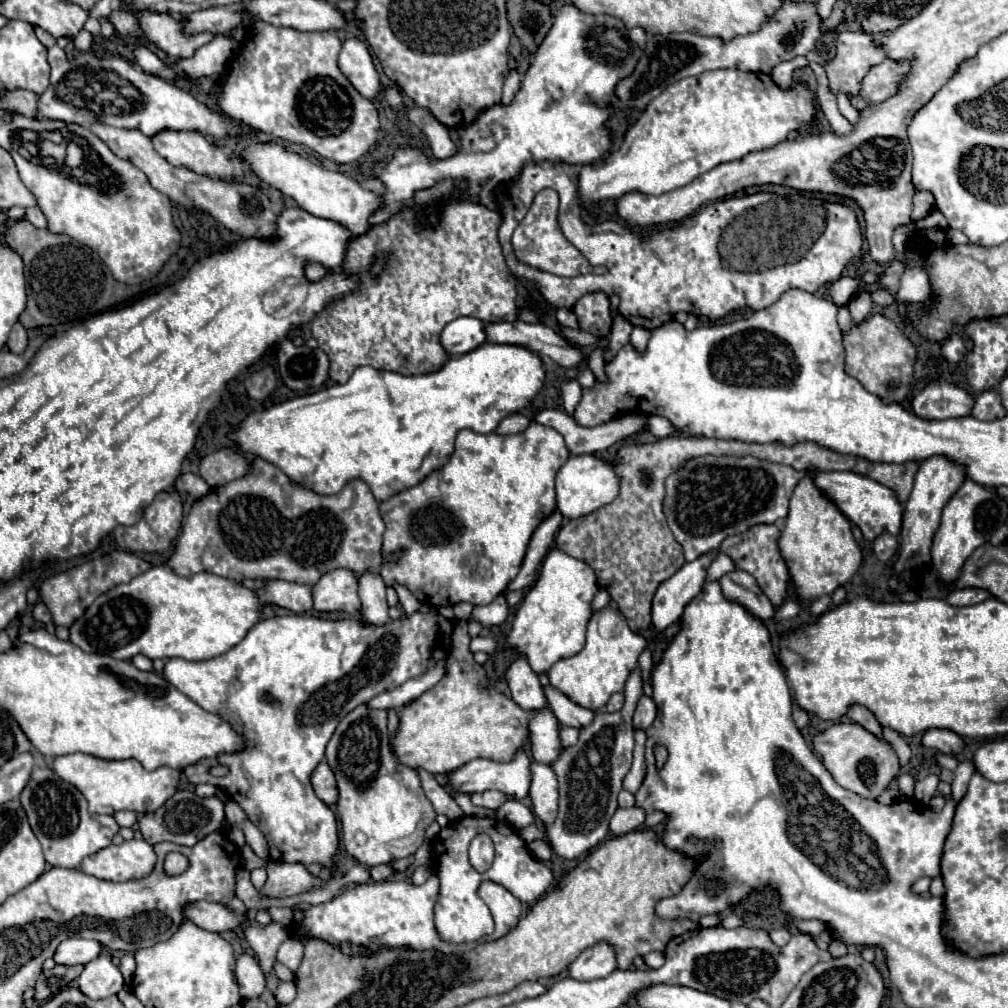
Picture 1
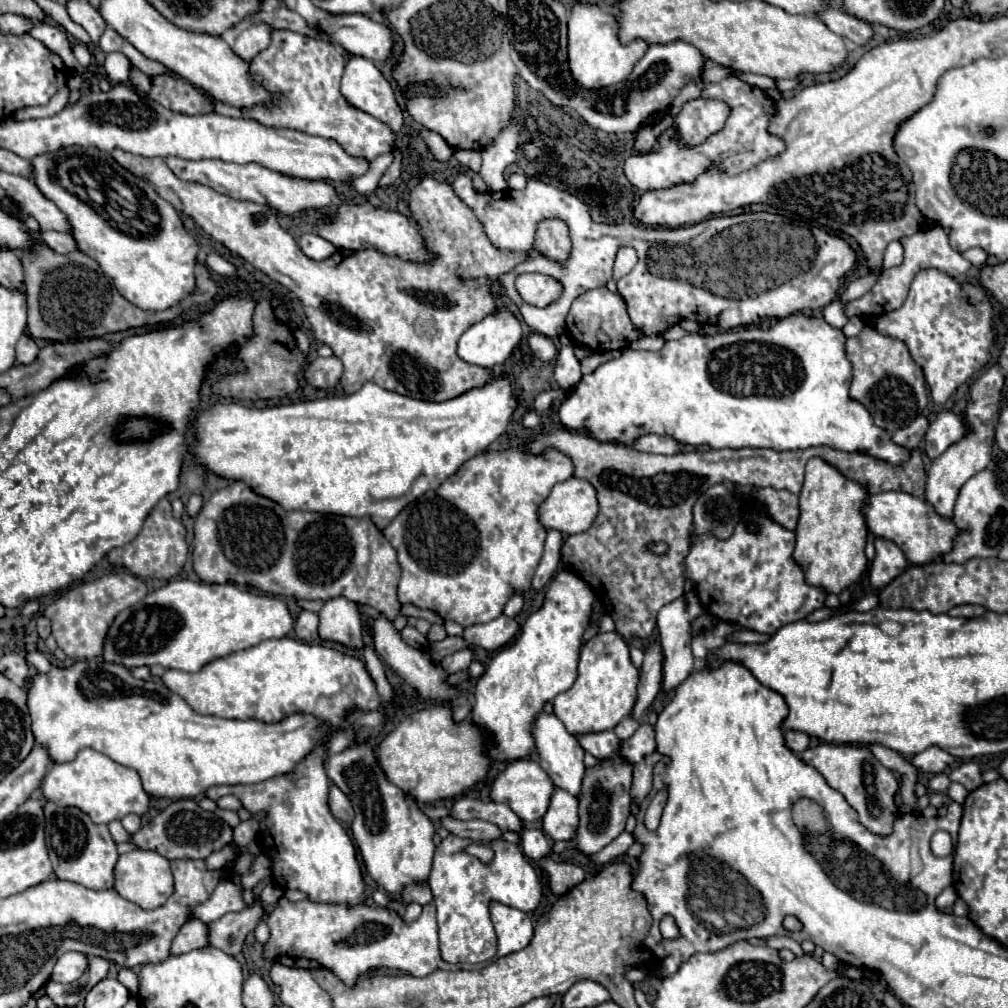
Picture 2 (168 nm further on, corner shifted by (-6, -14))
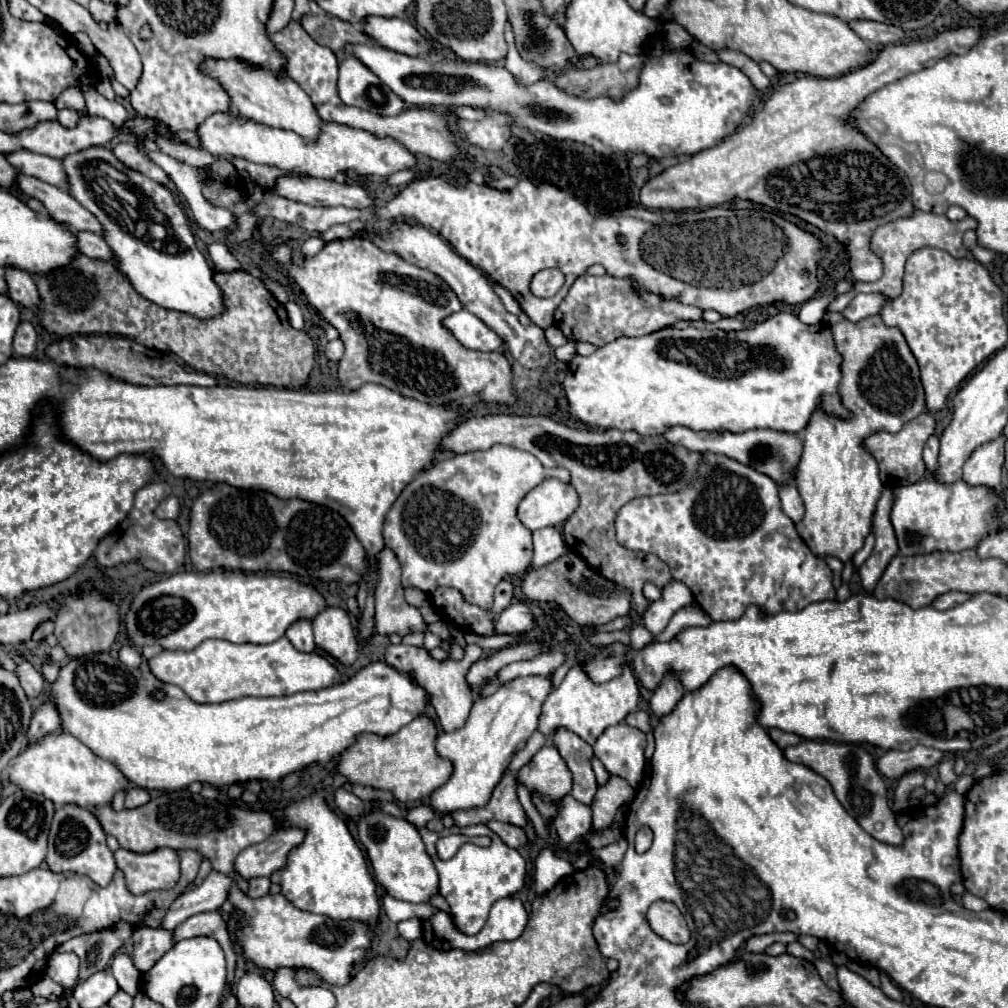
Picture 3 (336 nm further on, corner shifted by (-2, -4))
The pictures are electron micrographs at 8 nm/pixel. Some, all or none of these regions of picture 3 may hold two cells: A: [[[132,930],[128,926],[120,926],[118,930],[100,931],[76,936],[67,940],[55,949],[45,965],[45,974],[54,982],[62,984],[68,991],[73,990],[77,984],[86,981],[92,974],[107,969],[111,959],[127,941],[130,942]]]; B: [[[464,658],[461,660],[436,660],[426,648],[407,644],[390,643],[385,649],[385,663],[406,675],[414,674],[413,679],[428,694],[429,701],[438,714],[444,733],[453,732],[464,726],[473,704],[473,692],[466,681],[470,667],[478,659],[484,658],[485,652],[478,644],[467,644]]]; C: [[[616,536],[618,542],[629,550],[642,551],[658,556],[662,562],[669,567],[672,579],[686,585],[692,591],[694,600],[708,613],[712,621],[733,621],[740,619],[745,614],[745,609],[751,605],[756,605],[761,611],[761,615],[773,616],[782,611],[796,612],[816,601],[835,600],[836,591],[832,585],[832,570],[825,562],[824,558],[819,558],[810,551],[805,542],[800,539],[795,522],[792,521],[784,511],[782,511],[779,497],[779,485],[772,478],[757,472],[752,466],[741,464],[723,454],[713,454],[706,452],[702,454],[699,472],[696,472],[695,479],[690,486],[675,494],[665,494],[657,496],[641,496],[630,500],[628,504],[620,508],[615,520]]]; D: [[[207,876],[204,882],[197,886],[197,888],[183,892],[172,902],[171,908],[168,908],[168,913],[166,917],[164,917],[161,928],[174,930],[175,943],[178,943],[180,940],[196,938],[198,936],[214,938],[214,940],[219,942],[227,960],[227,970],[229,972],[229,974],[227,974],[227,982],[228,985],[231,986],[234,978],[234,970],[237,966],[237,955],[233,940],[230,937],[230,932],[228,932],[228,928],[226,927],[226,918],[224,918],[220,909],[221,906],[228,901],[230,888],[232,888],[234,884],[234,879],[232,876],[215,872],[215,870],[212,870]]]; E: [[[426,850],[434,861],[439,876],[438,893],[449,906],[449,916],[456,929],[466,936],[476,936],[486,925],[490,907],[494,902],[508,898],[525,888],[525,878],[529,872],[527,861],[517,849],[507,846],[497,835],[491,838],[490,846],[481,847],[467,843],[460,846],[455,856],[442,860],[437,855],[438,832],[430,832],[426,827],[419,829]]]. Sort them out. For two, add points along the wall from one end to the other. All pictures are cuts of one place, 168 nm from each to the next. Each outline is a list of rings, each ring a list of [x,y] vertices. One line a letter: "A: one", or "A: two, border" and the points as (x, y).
A: two, border (57, 950), (72, 951), (76, 955), (79, 962), (79, 982)
B: one
C: one
D: two, border (219, 910), (200, 911), (190, 915), (174, 930)
E: one

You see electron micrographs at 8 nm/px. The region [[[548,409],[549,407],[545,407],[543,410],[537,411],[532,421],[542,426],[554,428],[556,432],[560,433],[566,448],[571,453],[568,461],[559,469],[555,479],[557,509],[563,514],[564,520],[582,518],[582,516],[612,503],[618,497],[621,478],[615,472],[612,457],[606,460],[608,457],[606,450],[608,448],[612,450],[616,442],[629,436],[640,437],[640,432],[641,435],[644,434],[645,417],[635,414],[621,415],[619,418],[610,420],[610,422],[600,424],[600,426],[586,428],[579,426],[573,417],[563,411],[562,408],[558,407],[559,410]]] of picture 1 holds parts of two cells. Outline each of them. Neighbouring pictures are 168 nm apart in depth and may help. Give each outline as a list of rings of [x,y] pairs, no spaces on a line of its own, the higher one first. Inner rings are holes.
[[[545,407],[541,411],[537,411],[532,421],[537,422],[542,426],[549,426],[554,428],[556,432],[560,433],[562,439],[564,439],[566,448],[568,448],[571,455],[582,456],[582,455],[606,455],[606,450],[610,448],[612,450],[616,442],[622,441],[629,436],[640,437],[645,431],[645,417],[641,415],[621,415],[619,418],[610,420],[600,424],[600,426],[594,426],[593,428],[586,428],[579,426],[573,417],[568,415],[562,408],[558,407],[559,410],[548,410],[549,407]]]
[[[570,455],[568,461],[559,469],[555,479],[556,505],[564,520],[586,516],[602,506],[606,506],[619,494],[621,478],[615,472],[612,457],[606,455]]]

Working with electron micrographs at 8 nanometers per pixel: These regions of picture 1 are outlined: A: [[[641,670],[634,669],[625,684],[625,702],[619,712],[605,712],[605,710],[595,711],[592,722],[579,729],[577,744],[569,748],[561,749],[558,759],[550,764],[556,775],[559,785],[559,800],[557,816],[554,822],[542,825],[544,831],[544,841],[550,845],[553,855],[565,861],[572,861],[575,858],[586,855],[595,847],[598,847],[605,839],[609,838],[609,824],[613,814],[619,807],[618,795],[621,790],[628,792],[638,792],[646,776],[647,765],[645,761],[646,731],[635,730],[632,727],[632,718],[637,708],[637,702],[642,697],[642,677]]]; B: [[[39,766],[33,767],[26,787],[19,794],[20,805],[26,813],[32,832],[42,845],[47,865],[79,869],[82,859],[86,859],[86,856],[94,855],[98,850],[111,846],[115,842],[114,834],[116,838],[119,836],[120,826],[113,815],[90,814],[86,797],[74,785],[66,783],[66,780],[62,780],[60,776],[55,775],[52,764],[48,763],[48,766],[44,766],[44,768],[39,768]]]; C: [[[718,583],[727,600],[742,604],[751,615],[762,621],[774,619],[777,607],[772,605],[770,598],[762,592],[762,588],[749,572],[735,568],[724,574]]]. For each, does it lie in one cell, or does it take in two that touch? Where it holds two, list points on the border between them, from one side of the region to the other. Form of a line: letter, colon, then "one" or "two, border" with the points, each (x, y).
A: two, border (635, 730), (633, 733), (632, 761), (623, 777), (623, 788)
B: one
C: one

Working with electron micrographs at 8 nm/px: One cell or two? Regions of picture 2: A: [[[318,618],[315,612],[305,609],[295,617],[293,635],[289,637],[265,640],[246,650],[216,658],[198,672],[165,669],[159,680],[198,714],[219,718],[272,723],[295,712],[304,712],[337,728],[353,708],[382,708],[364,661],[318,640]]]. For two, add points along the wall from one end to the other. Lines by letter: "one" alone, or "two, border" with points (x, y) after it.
A: two, border (293, 634), (307, 643), (319, 642)

